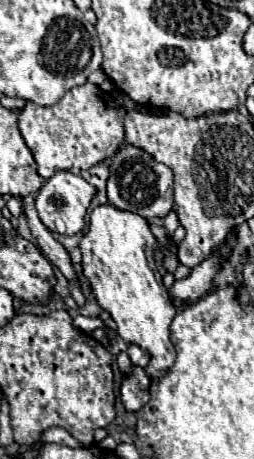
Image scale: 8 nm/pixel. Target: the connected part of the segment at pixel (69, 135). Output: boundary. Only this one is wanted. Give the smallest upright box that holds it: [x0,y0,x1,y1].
[19,84,125,180]

